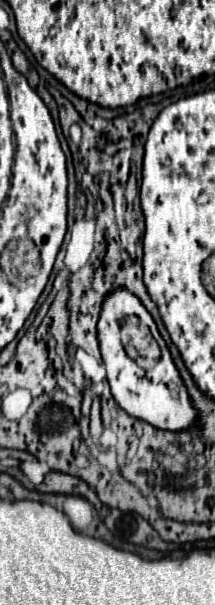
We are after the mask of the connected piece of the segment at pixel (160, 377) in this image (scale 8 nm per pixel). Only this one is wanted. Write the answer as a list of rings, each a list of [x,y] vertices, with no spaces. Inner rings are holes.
[[[123,289],[111,293],[103,303],[97,331],[99,331],[99,347],[101,347],[101,355],[103,355],[103,365],[107,369],[107,381],[111,385],[111,393],[113,393],[113,397],[121,409],[125,409],[129,415],[133,415],[137,419],[147,421],[153,427],[165,429],[165,431],[185,431],[185,429],[191,429],[199,421],[197,407],[191,403],[185,381],[179,375],[179,369],[175,367],[171,353],[169,353],[163,337],[159,335],[157,327],[155,327],[155,321],[151,319],[149,311],[143,307],[143,303],[135,295],[131,295],[129,291],[123,291]],[[129,315],[139,317],[139,321],[143,321],[149,327],[151,335],[155,337],[155,341],[161,347],[161,359],[151,369],[139,367],[137,361],[133,361],[127,355],[127,351],[121,343],[119,321],[123,317],[129,317]]]

